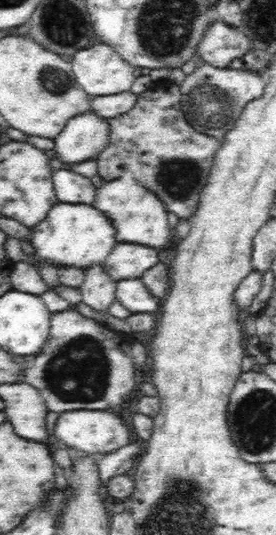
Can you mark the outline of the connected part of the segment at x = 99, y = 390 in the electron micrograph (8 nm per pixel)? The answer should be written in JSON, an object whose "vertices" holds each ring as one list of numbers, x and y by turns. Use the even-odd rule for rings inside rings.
{"vertices":[[75,306,67,310,51,313,51,330,48,342,36,356,26,356,22,360,24,374,22,382,32,384,44,396,50,412,66,413,70,410,111,410,118,403,125,402,138,385,138,371,132,363,129,348,122,343,120,332,108,329,96,319,82,315]]}

